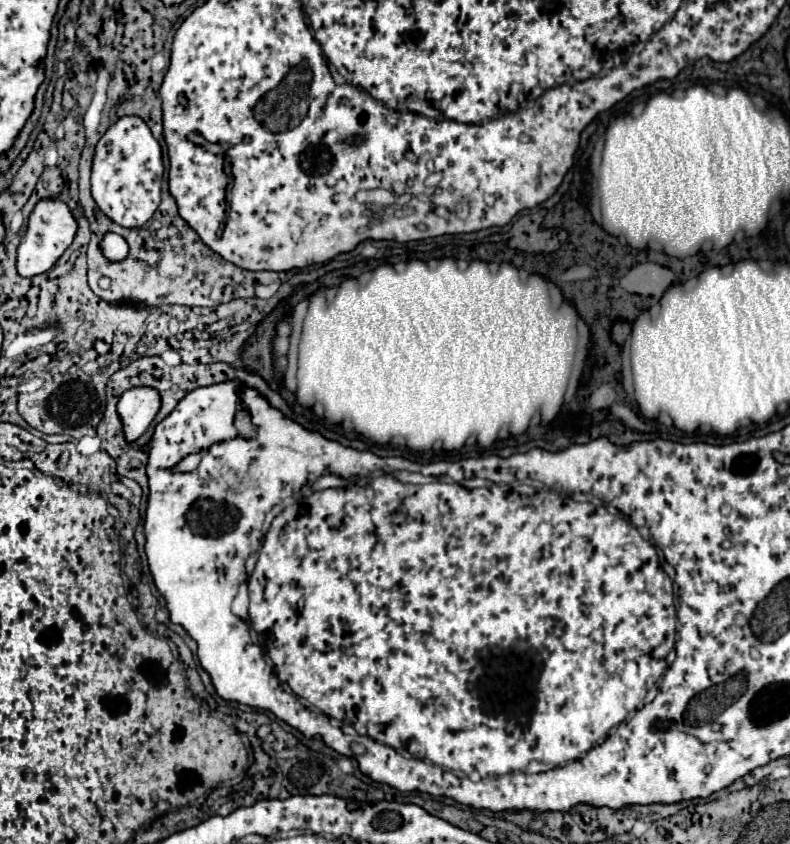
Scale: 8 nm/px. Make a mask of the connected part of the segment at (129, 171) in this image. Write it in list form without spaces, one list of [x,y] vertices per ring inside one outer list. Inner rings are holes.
[[[124,116],[98,140],[92,160],[92,198],[96,206],[124,228],[140,228],[160,204],[164,164],[162,150],[150,128],[138,116]]]

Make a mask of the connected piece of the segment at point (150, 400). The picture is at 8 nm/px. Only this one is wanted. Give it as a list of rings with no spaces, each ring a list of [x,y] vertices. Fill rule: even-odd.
[[[140,386],[122,394],[118,402],[118,414],[122,418],[128,442],[140,438],[146,432],[158,408],[160,408],[160,396],[154,388]]]

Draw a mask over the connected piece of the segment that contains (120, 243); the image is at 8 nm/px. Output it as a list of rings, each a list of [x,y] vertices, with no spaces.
[[[108,232],[102,238],[100,248],[102,248],[102,254],[108,262],[122,262],[128,258],[128,242],[114,232]]]

